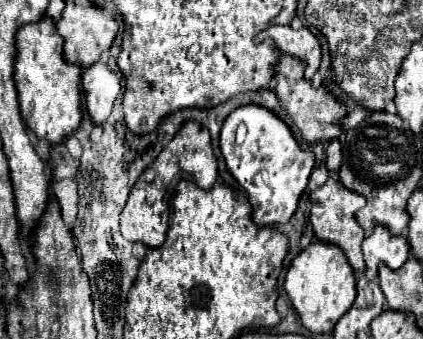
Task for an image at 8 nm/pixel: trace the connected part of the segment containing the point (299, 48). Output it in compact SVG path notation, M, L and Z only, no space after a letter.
M273 25L265 33L275 41L279 51L307 63L305 79L313 77L313 73L319 69L319 63L321 63L321 45L307 27L301 27L299 31L295 31L289 25Z

